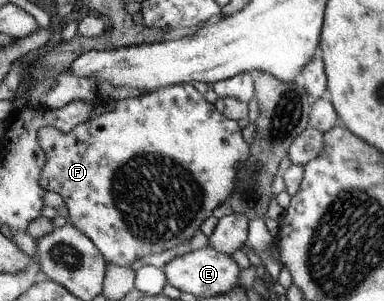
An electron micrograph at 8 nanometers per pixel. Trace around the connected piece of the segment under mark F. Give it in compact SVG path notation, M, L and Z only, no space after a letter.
M191 83L171 85L160 90L147 92L139 97L129 97L129 99L111 103L103 115L93 118L82 116L78 125L67 132L58 131L52 126L42 129L39 132L39 141L41 149L44 149L48 156L48 163L44 171L41 171L41 187L47 189L47 192L54 192L63 197L63 202L69 212L68 223L79 228L97 245L99 251L103 253L106 263L130 268L135 261L145 257L145 255L173 249L179 243L189 241L199 231L199 227L208 218L213 217L213 211L216 211L215 209L225 199L229 199L229 195L235 189L239 167L243 161L249 159L249 145L243 139L245 137L241 135L239 123L229 121L229 118L223 115L215 105L209 103Z

